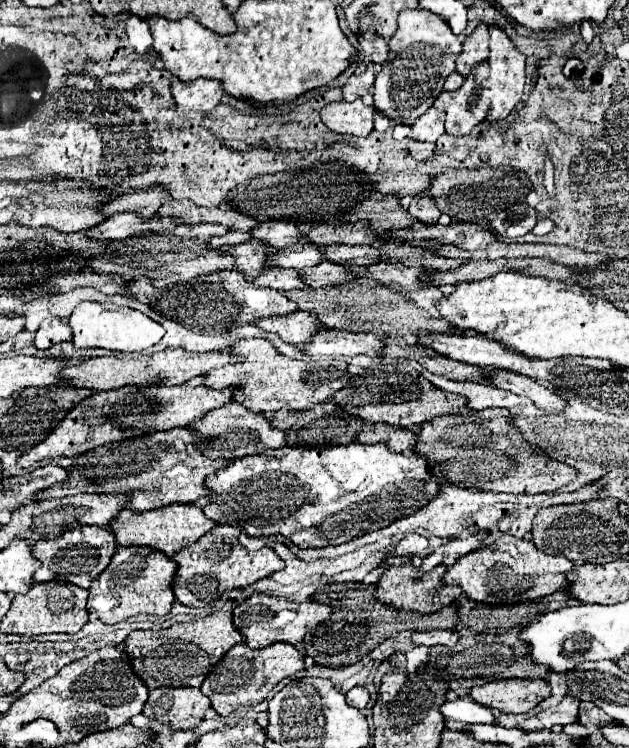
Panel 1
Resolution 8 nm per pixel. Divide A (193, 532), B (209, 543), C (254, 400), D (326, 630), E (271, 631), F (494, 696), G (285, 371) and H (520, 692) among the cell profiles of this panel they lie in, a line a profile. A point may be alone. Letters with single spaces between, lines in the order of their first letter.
A
B
C G
D
E
F H

